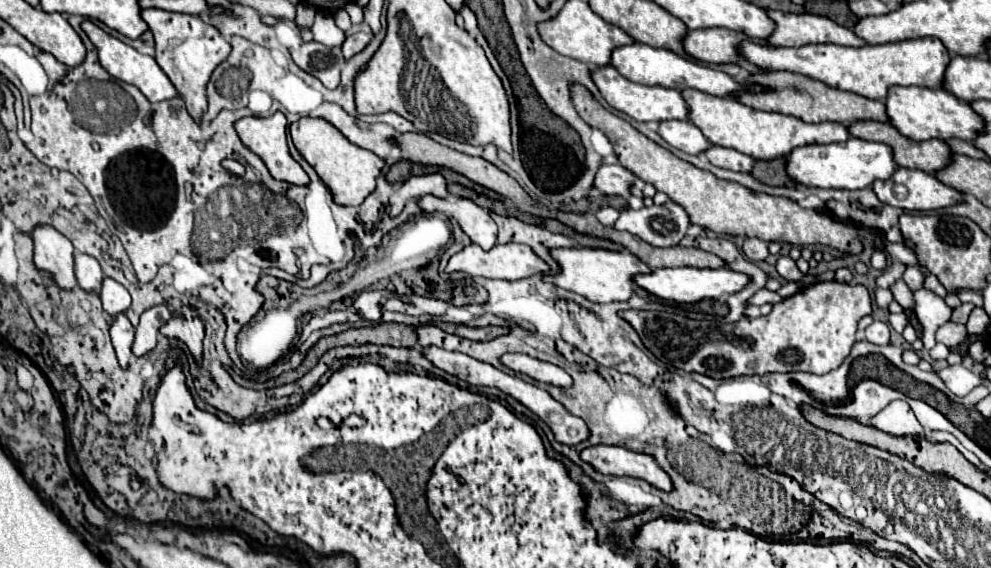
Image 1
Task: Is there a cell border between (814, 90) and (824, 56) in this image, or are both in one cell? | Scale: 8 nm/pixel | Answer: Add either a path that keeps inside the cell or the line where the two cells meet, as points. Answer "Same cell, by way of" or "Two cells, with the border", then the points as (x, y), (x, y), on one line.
Two cells, with the border (769, 72), (791, 71), (792, 73), (801, 73), (812, 79), (822, 81), (827, 86), (835, 87), (842, 91), (851, 91), (868, 99), (885, 101)

